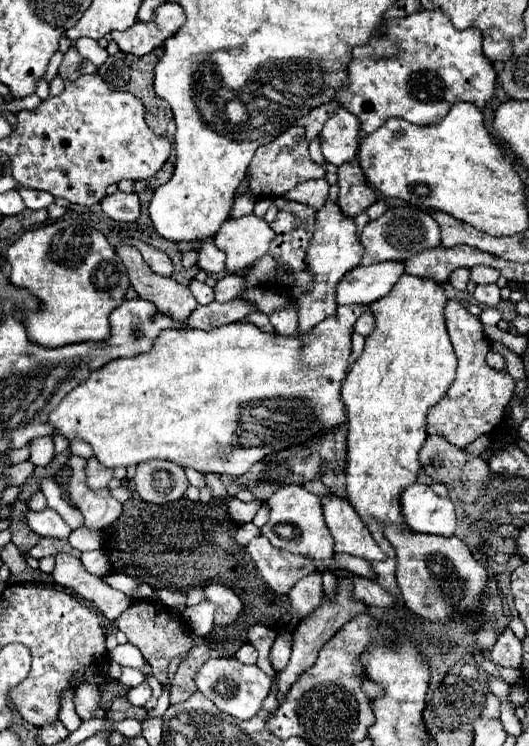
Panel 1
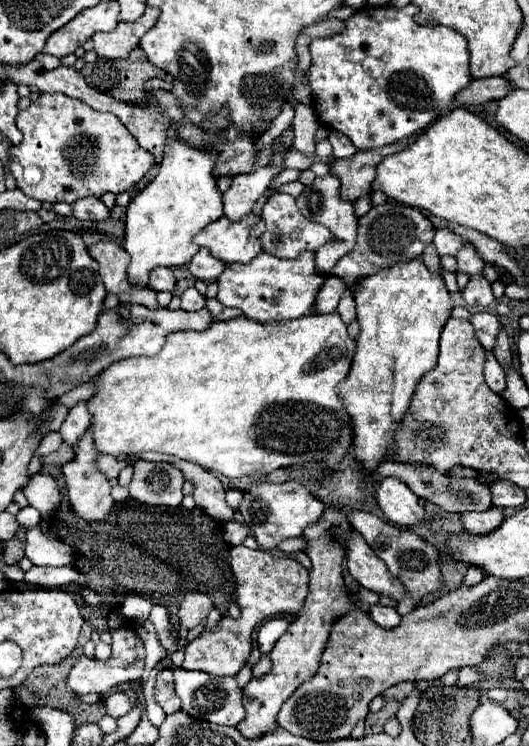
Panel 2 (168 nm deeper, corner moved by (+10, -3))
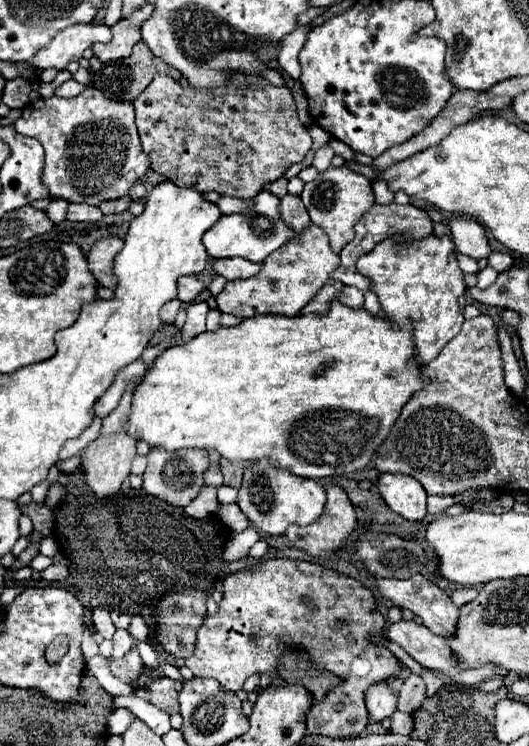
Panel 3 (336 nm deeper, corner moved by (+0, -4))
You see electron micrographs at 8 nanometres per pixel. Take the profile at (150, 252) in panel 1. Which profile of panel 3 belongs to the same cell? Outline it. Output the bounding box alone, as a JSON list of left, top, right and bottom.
[178,276,206,302]

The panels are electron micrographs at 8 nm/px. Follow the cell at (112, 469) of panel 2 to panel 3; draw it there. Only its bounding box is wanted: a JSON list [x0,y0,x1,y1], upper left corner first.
[218,504,246,532]

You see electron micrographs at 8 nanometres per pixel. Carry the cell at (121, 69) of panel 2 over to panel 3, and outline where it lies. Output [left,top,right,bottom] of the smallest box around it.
[94,42,180,100]

